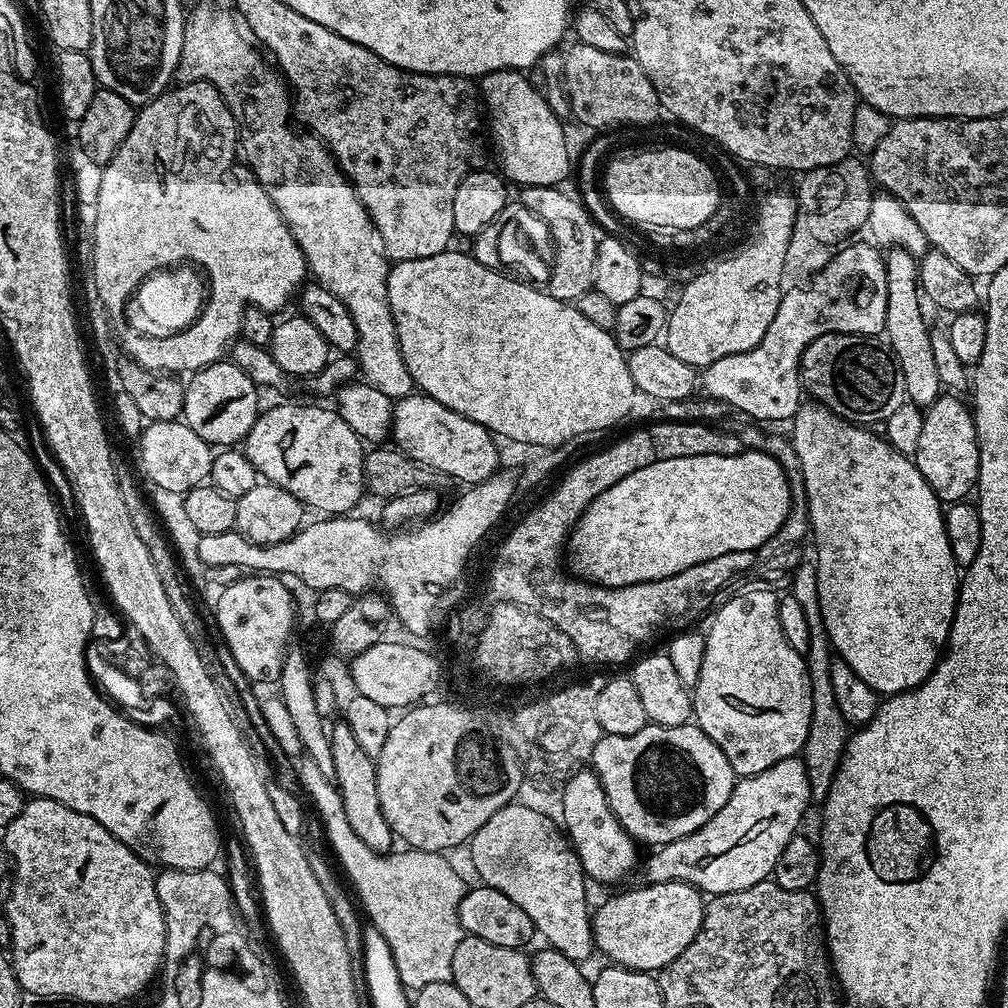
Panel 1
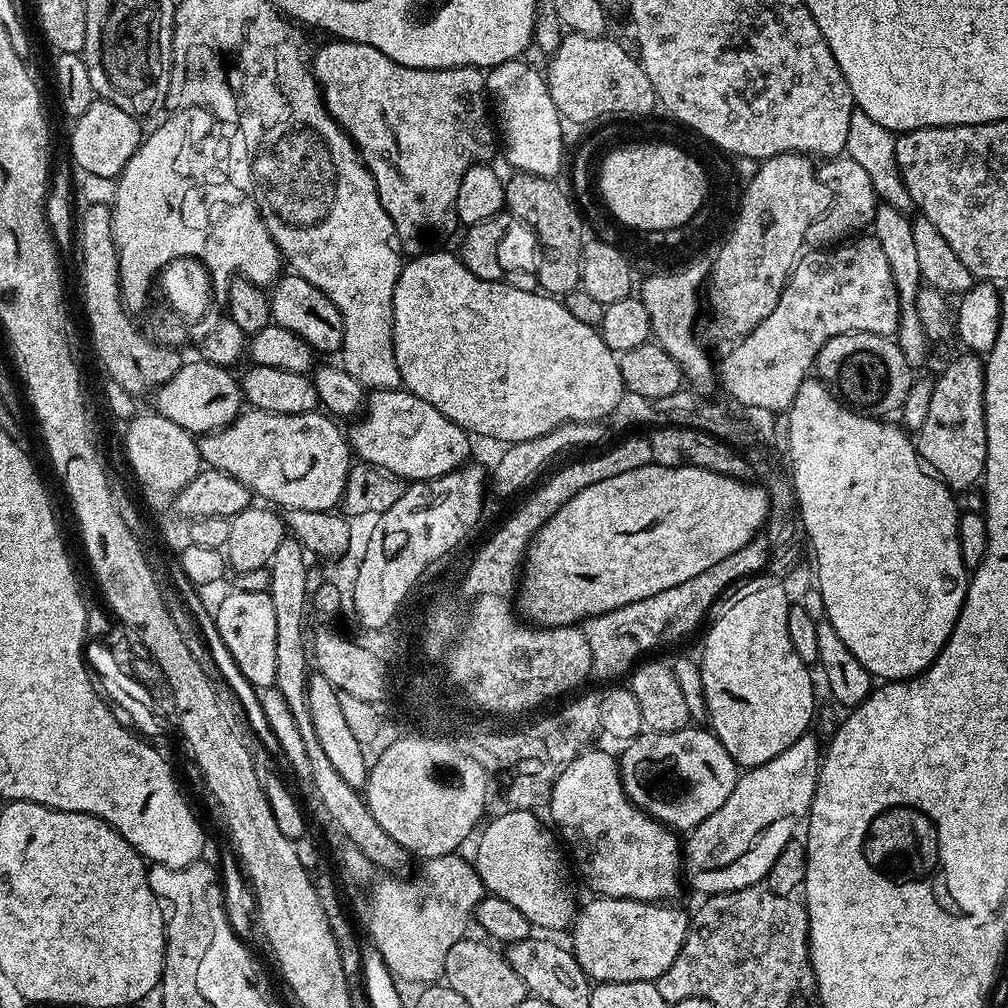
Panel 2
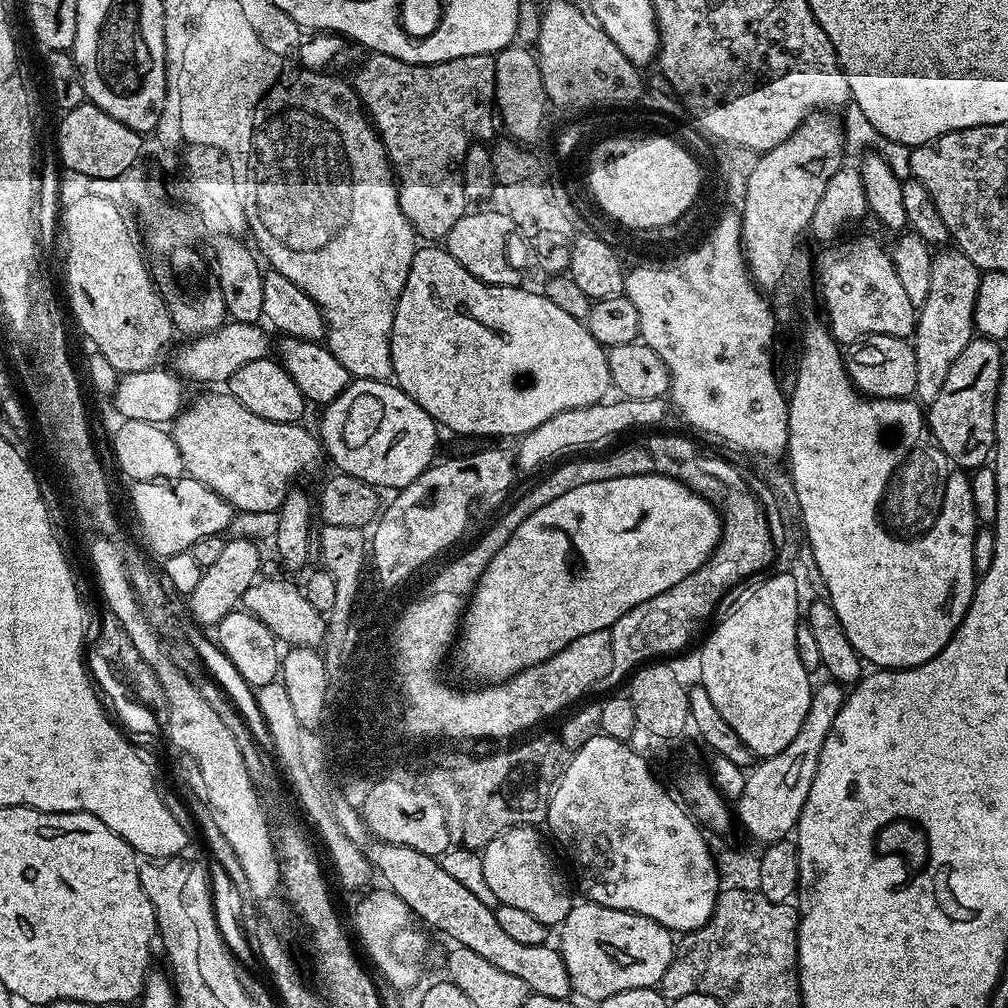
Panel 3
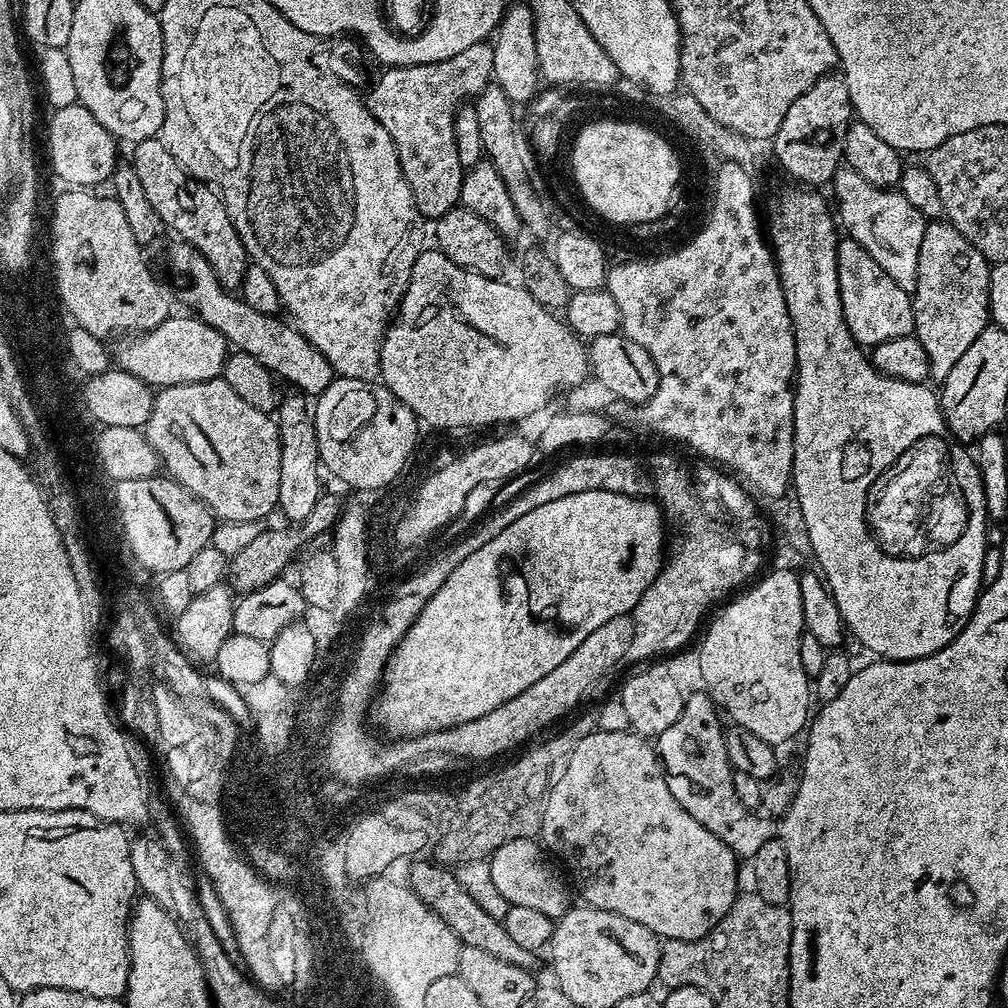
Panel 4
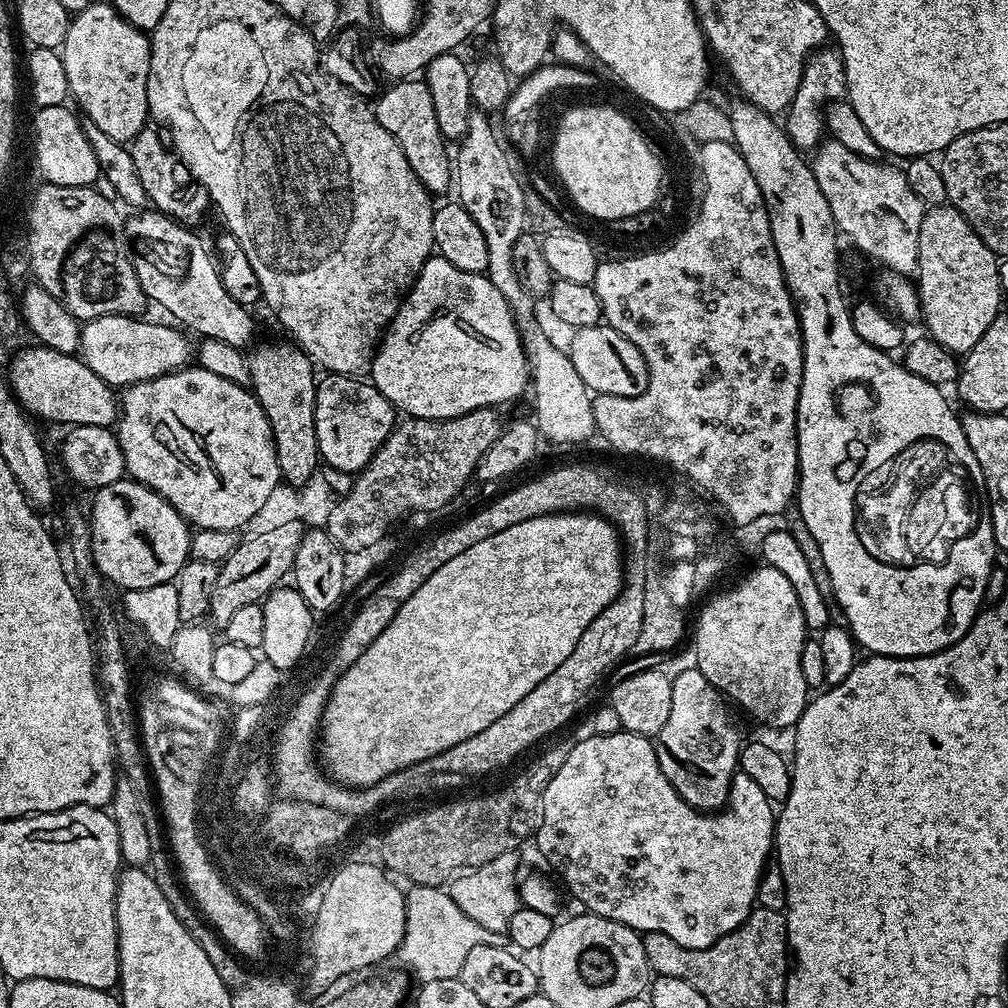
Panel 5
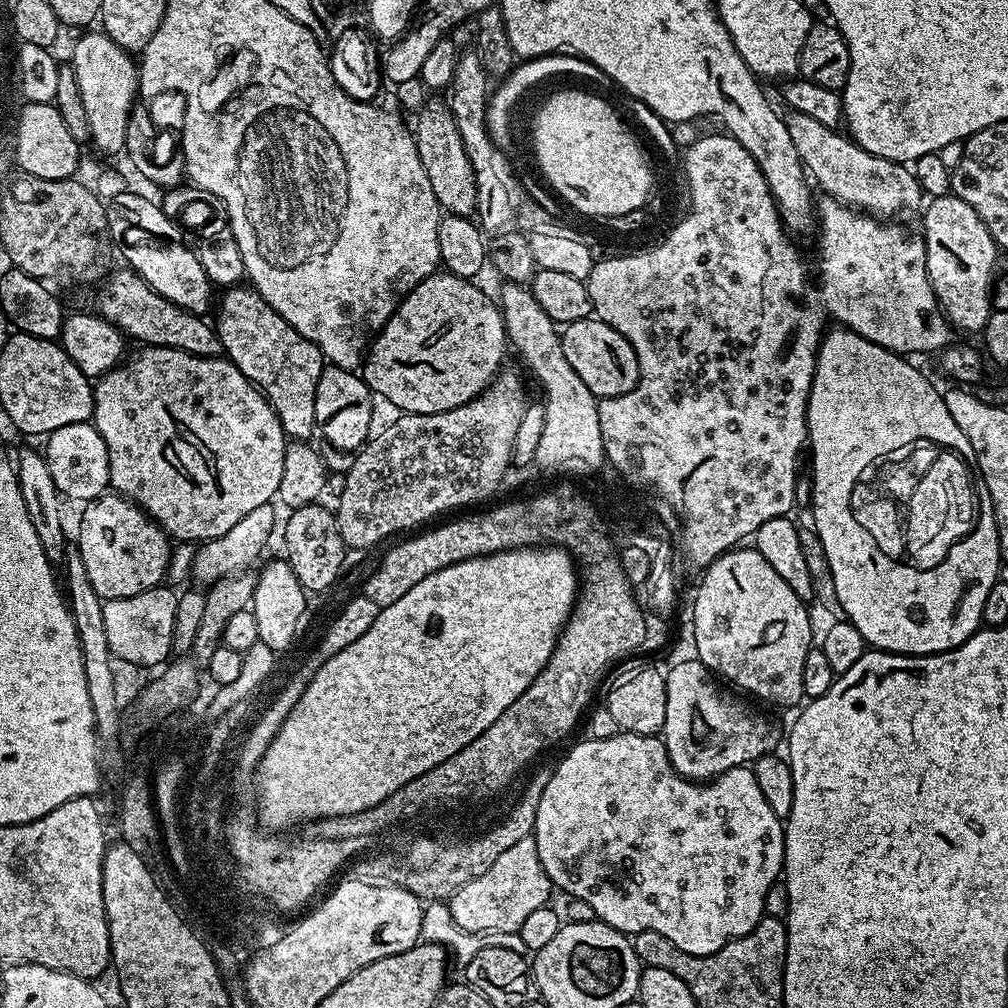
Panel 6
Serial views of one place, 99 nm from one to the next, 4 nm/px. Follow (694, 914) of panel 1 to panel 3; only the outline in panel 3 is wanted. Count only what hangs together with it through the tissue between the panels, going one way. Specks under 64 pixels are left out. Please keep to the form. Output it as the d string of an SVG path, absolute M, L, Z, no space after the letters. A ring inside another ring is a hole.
M573 903L558 928L560 956L566 962L573 993L599 1002L622 990L656 988L672 961L673 933L642 914L583 903Z

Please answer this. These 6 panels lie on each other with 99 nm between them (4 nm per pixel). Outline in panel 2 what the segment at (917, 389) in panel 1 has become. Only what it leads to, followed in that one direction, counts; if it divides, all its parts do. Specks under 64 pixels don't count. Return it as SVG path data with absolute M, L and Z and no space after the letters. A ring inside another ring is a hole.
M880 202L877 203L876 213L870 225L871 235L876 237L878 246L886 254L886 262L890 265L890 274L894 274L894 286L898 290L898 302L900 303L900 321L894 337L897 346L902 350L902 355L913 370L919 370L928 360L928 348L930 342L926 338L926 330L922 327L922 321L918 318L918 290L922 287L919 266L917 261L916 244L913 241L911 229L912 220L905 213L900 212L894 206Z

